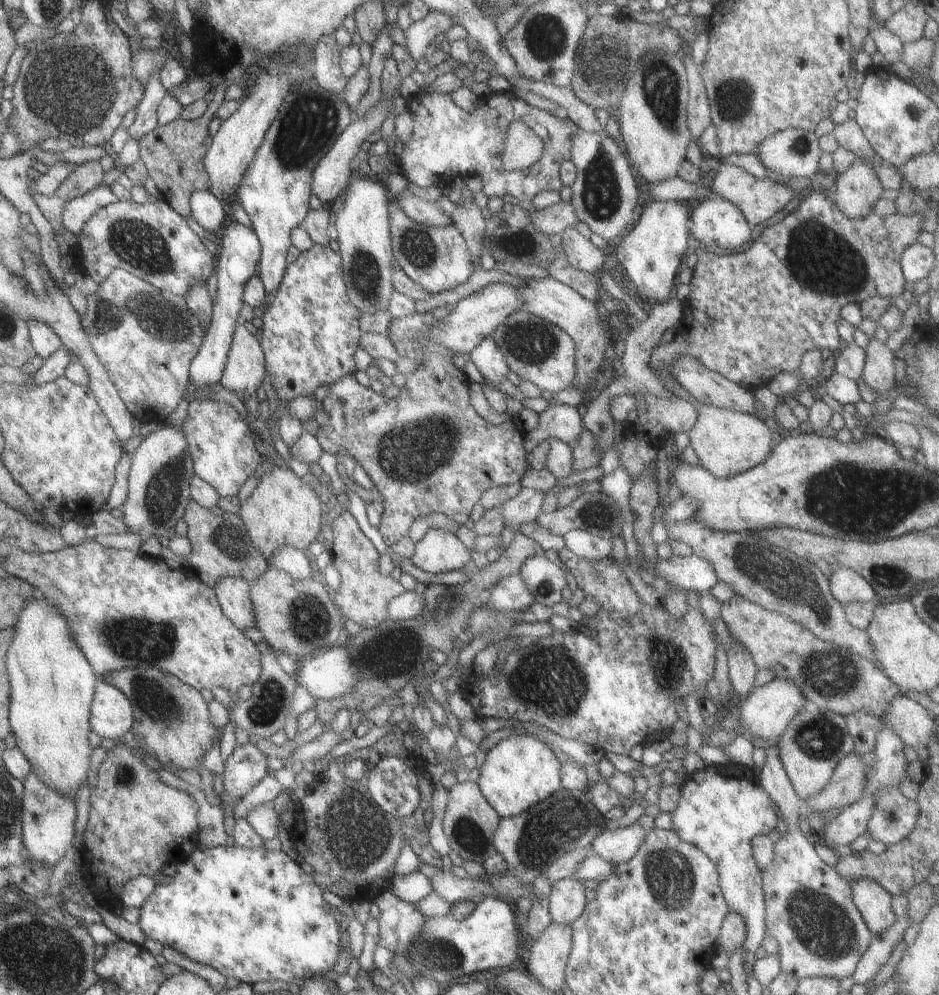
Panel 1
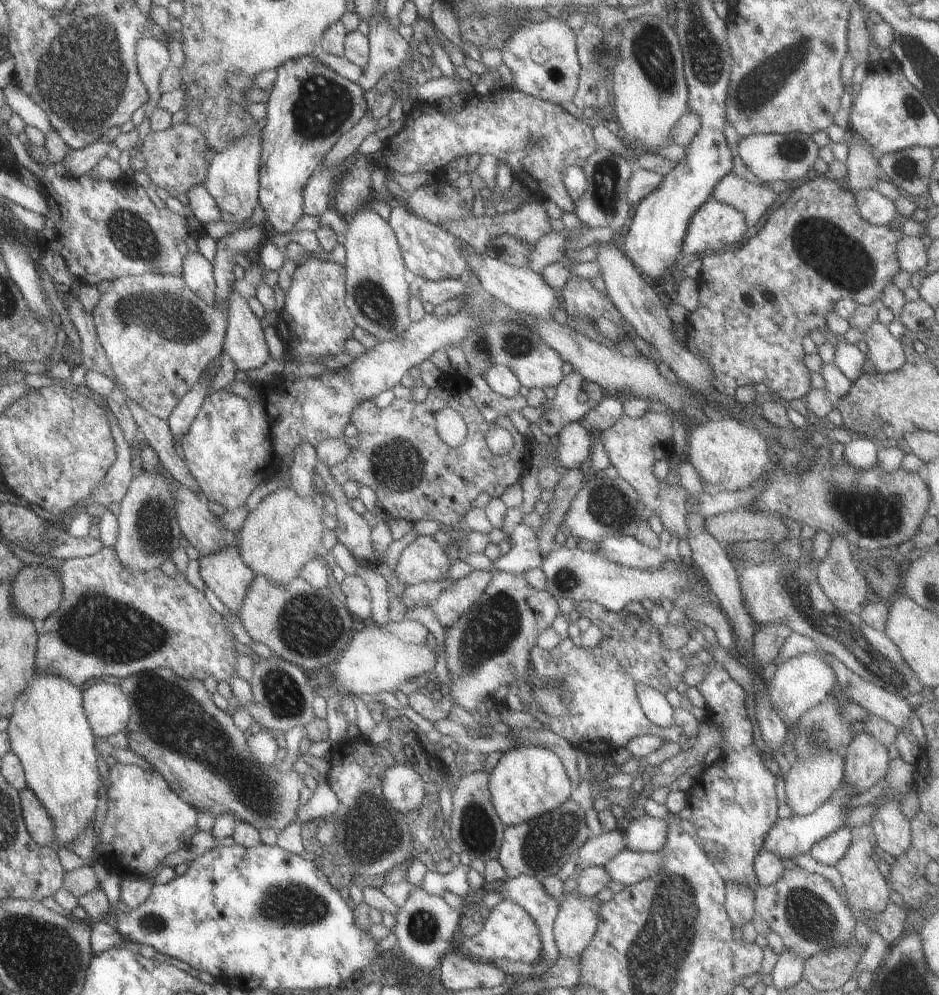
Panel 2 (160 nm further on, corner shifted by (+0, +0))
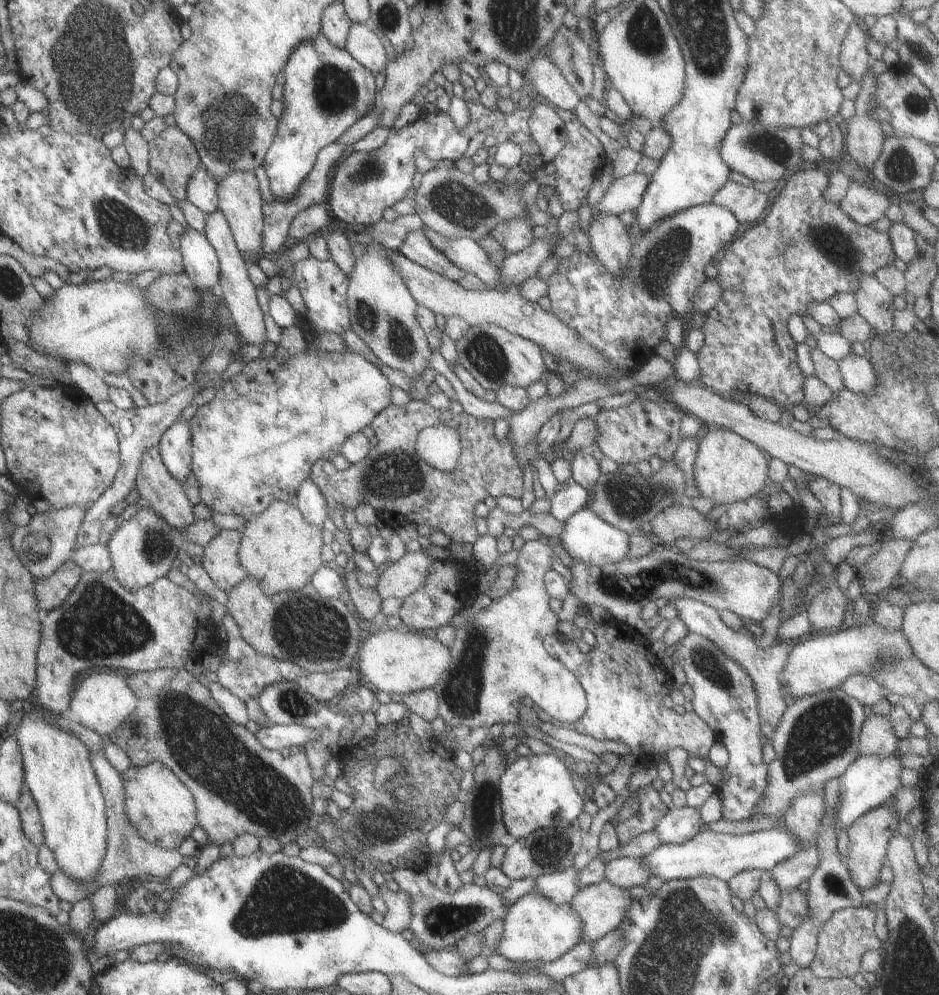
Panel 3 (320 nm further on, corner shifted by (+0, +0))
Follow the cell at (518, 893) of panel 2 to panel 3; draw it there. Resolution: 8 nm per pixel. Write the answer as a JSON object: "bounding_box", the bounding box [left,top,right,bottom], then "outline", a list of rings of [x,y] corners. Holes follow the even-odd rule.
{"bounding_box":[531,867,582,905],"outline":[[[567,867],[562,871],[539,875],[535,877],[531,891],[541,893],[544,899],[556,905],[567,903],[579,889],[582,889],[576,885],[578,872],[573,867]]]}

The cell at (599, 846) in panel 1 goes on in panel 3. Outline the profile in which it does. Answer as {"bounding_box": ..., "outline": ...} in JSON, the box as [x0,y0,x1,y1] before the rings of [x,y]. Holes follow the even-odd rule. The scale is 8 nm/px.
{"bounding_box":[651,807,701,844],"outline":[[[677,807],[668,810],[661,818],[658,818],[656,825],[651,832],[656,834],[664,844],[682,843],[689,840],[699,832],[701,817],[698,807]]]}

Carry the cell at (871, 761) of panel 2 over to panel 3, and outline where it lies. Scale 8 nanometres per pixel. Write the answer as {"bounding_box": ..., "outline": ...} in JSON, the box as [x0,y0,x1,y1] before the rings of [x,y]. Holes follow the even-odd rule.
{"bounding_box":[858,713,897,757],"outline":[[[870,713],[862,722],[858,734],[858,756],[886,757],[896,752],[897,740],[889,719]]]}

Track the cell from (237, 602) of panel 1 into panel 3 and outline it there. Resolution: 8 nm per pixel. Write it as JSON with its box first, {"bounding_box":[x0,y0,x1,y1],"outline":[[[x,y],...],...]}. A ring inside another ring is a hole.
{"bounding_box":[197,529,246,592],"outline":[[[221,529],[203,547],[197,562],[205,570],[213,584],[227,592],[246,576],[245,569],[239,564],[236,550],[239,546],[239,529]]]}

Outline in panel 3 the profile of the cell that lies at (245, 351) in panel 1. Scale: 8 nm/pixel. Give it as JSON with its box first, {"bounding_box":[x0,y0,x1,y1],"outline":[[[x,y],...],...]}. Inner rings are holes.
{"bounding_box":[203,208,268,349],"outline":[[[217,208],[211,214],[205,215],[203,234],[207,242],[213,247],[218,258],[218,281],[217,290],[221,291],[224,307],[228,312],[228,317],[232,320],[234,330],[243,343],[261,344],[268,349],[263,327],[263,313],[255,301],[255,287],[249,281],[245,260],[240,257],[240,252],[236,249],[230,228],[223,213]]]}

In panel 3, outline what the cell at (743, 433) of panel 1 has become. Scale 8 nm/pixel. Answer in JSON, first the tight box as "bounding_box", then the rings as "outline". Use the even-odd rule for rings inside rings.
{"bounding_box":[692,426,769,505],"outline":[[[709,426],[707,434],[699,438],[696,457],[692,468],[692,479],[697,492],[703,498],[710,498],[716,505],[738,503],[754,497],[768,482],[767,462],[769,457],[758,446],[742,436],[723,427]]]}

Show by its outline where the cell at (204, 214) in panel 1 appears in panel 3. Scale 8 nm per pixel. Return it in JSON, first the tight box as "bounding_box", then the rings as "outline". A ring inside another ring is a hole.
{"bounding_box":[184,166,218,215],"outline":[[[200,166],[187,181],[184,199],[205,215],[211,214],[218,208],[217,187],[215,178],[208,175],[208,172]]]}

